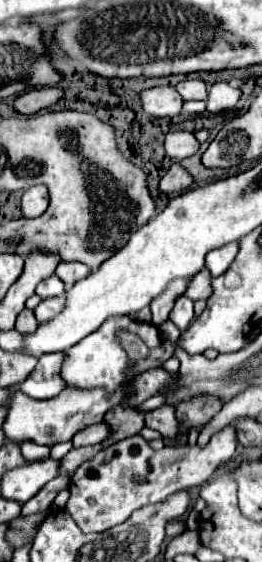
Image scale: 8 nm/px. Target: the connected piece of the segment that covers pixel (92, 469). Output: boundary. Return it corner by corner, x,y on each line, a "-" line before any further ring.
233,423
217,431
203,449
197,445
167,445
155,451
141,435
121,439
101,449
93,459
87,459
76,469
69,485
71,497
65,511
73,517
81,531
103,533
129,519
129,515
139,507
161,503
177,491
203,485
219,465
233,457
235,447
237,435

